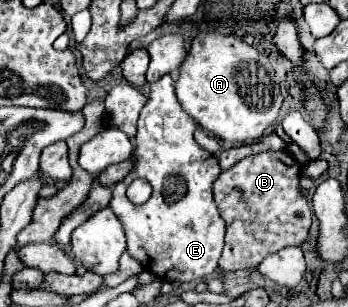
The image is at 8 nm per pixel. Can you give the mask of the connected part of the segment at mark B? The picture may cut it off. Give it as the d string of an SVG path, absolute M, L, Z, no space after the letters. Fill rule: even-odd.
M288 150L280 152L260 152L236 162L230 170L224 170L214 182L214 202L220 210L220 216L230 226L228 244L220 256L220 268L226 272L250 270L256 268L268 254L278 252L286 246L300 246L312 224L312 210L306 198L300 194L300 164L292 164L292 154Z

